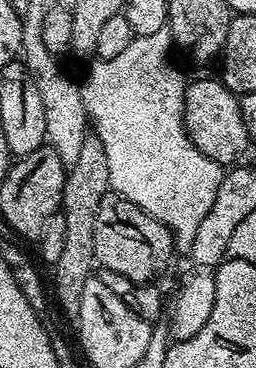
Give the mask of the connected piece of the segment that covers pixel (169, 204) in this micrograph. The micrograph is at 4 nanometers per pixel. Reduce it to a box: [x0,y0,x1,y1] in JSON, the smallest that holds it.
[80,25,222,248]

